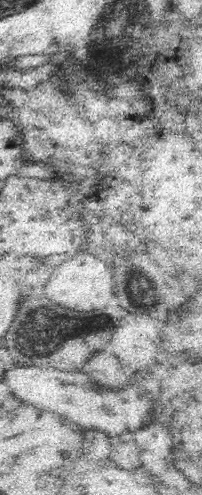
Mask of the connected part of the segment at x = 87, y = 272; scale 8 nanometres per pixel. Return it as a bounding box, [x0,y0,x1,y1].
[47,254,116,311]

